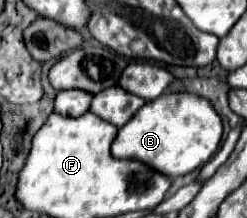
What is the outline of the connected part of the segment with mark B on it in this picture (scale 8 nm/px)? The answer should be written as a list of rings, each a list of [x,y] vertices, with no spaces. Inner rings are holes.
[[[189,92],[161,94],[159,98],[145,102],[131,122],[119,128],[115,142],[111,144],[111,154],[115,154],[115,158],[137,158],[137,162],[147,162],[147,166],[161,174],[177,178],[201,168],[219,148],[221,134],[221,118],[209,100]]]

